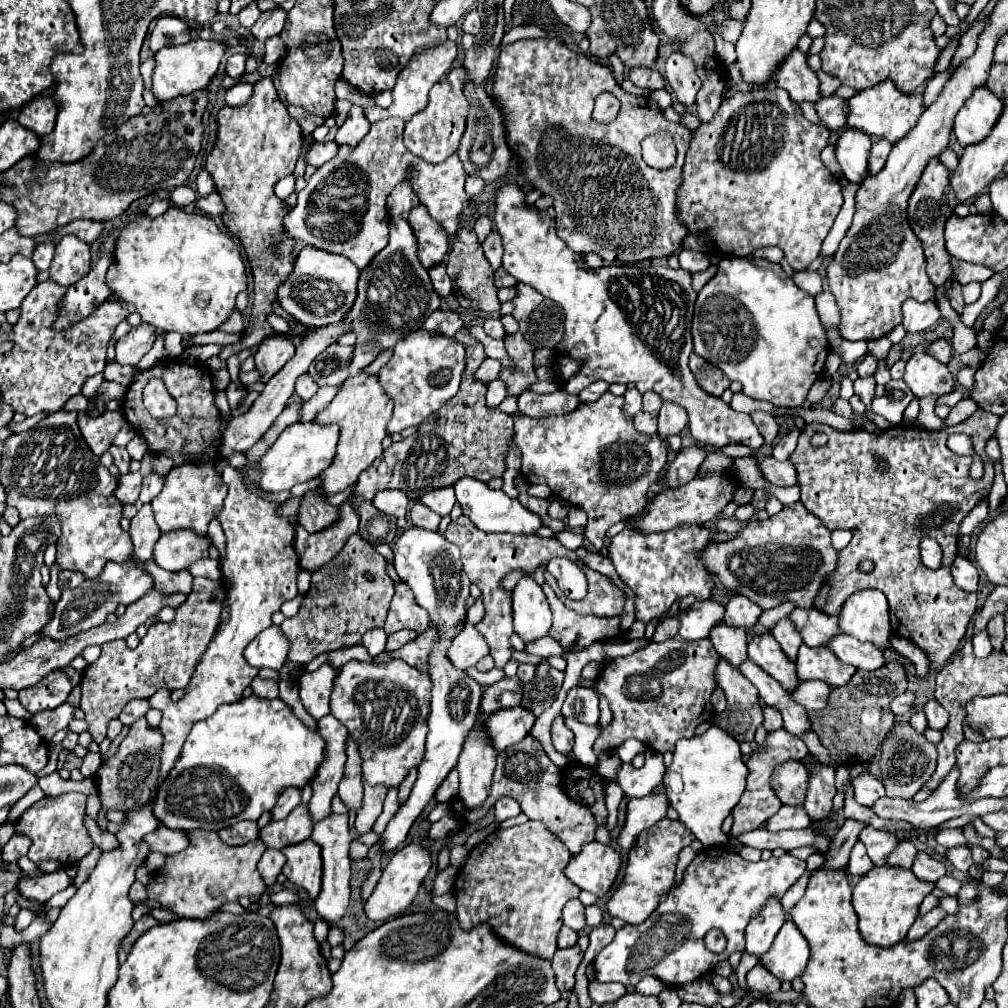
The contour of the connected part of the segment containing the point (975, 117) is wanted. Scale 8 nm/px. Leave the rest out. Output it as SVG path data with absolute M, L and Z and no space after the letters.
M979 87L973 93L973 99L961 107L961 111L955 117L953 133L961 147L981 143L991 129L995 127L999 115L1003 111L1003 103L985 87Z

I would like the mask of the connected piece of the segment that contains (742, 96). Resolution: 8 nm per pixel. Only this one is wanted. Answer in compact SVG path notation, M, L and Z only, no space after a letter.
M767 87L767 89L761 89L761 91L737 93L731 99L723 99L721 111L717 111L717 119L713 119L713 123L701 123L701 127L693 131L693 145L687 151L687 161L685 161L685 167L683 167L683 187L681 187L681 191L677 191L677 207L679 207L679 215L681 215L683 223L689 227L691 233L711 235L715 239L717 249L721 253L725 253L727 257L747 257L747 255L751 255L753 251L757 251L761 247L777 245L779 249L783 249L785 259L789 261L789 265L795 271L807 269L807 265L813 259L819 257L821 243L827 237L829 229L833 227L833 221L835 221L835 217L837 217L837 213L839 213L839 209L843 205L841 185L821 161L821 151L827 147L827 143L829 143L829 129L809 123L803 117L801 107L789 99L789 93L785 89Z

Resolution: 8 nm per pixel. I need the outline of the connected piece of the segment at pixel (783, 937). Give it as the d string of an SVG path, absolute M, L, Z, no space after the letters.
M785 921L777 933L773 947L759 959L779 981L797 979L809 961L809 943L793 921Z

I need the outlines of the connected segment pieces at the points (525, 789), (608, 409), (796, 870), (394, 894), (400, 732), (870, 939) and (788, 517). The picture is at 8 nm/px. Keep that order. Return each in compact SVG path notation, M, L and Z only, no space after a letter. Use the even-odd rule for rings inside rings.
M527 735L521 743L511 745L499 753L497 767L493 773L493 785L489 789L489 799L475 811L465 813L465 825L473 825L479 819L483 819L489 813L489 809L495 805L495 801L501 797L513 797L529 819L543 821L545 827L549 827L549 831L553 831L569 847L569 851L573 855L577 855L585 843L595 841L597 823L593 819L593 813L589 809L573 803L565 795L565 791L561 791L559 767L547 757L541 743L537 739L533 739L531 735Z
M605 393L593 403L581 403L575 411L561 417L531 419L519 415L515 417L513 439L523 457L521 475L525 475L529 483L547 483L557 499L569 501L585 509L589 515L585 537L599 551L603 549L605 533L613 523L635 515L647 505L645 493L657 481L661 467L667 463L667 445L659 439L659 435L639 433L633 427L633 417L623 411L623 397L617 397L613 393Z
M721 847L703 849L687 867L683 883L667 893L653 915L641 925L619 929L615 939L595 957L595 979L601 983L617 981L629 987L637 985L645 975L659 975L663 983L679 987L711 973L733 951L745 949L745 927L749 919L761 913L769 897L781 899L803 873L805 861L789 853L781 859L771 857L769 861L749 863L741 855ZM691 927L699 933L719 927L727 937L725 951L711 953L703 943L705 935L691 937Z
M409 843L403 849L399 849L391 861L387 863L387 867L383 869L383 875L375 887L375 891L371 893L371 897L365 903L365 915L371 921L387 921L391 917L399 917L405 913L405 909L413 903L427 871L431 869L431 855L425 847L421 847L419 843Z
M393 659L389 663L371 661L349 661L345 663L333 679L331 693L331 713L349 729L353 739L357 739L363 755L363 779L367 783L383 783L389 787L399 787L401 781L413 767L419 767L425 757L425 737L427 737L427 717L429 717L429 675L407 665L403 659Z
M873 867L853 889L853 907L865 941L879 947L893 947L901 943L919 915L919 905L933 891L933 887L933 883L917 879L911 869Z
M793 503L785 507L781 513L769 517L767 521L749 521L749 525L733 539L727 543L711 543L703 551L703 563L709 567L713 575L719 577L719 581L735 595L743 595L757 603L761 609L771 609L777 607L779 603L793 601L797 607L811 609L815 595L819 587L823 585L825 577L835 571L837 565L837 551L831 545L831 531L825 527L825 523L819 517L813 517L803 503Z

